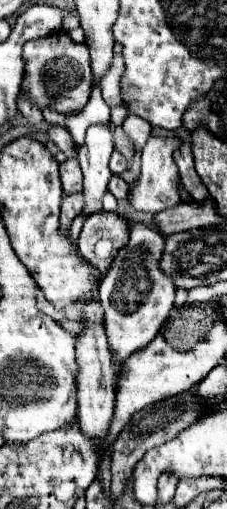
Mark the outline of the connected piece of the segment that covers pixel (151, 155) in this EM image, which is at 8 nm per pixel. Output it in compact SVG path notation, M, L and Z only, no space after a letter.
M150 135L144 149L142 149L142 173L132 189L132 205L138 211L148 211L148 213L160 213L164 209L172 209L180 203L180 195L176 191L178 185L178 169L172 159L174 151L178 151L184 145L176 135Z

